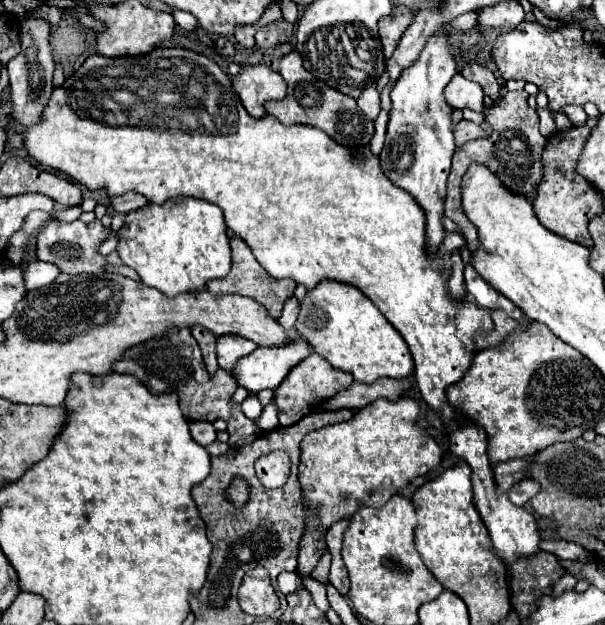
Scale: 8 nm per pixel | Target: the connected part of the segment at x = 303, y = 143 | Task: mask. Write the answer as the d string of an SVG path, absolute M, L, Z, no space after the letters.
M154 48L150 54L146 56L126 56L126 58L106 58L106 56L98 56L98 54L92 54L78 72L74 72L62 88L54 88L54 94L52 94L52 100L48 102L48 112L44 112L44 120L40 124L34 124L32 128L24 128L24 146L28 148L28 154L44 164L44 166L50 166L54 170L60 170L60 172L66 172L68 176L72 176L74 180L78 180L80 184L84 184L86 188L90 190L98 190L98 188L104 188L108 190L108 196L114 198L114 196L120 196L120 194L126 194L126 192L138 192L138 194L144 194L150 202L158 204L158 202L164 202L166 198L174 198L174 196L192 196L192 198L202 198L202 200L208 200L216 206L222 208L224 212L224 218L226 218L226 226L236 234L240 236L254 252L256 260L260 262L260 266L272 276L272 278L292 278L296 284L304 284L306 290L312 290L318 282L322 282L324 278L326 280L336 280L336 282L344 282L344 284L354 284L356 288L360 288L368 298L372 298L372 302L376 302L376 306L380 308L380 312L386 316L386 320L390 320L390 324L402 334L402 338L406 340L410 352L412 352L412 358L414 358L414 378L416 378L416 384L418 384L418 390L422 394L422 400L434 410L440 414L442 422L444 424L452 424L458 422L458 428L448 432L448 438L450 438L450 450L452 454L456 454L458 458L466 460L472 468L472 486L474 486L474 504L490 532L490 538L492 538L492 544L494 544L494 552L496 556L504 562L504 566L510 566L514 562L518 562L520 558L530 558L530 556L536 556L540 552L540 528L538 528L538 522L534 518L534 514L526 508L520 508L520 506L514 506L508 498L508 494L498 494L496 492L496 480L494 480L494 470L492 470L492 464L490 464L490 458L488 458L488 436L484 432L484 428L476 422L468 422L466 418L460 416L458 420L458 412L456 408L450 406L448 402L448 396L446 396L446 388L450 384L456 384L458 380L462 380L462 376L468 372L470 364L472 364L472 358L476 354L476 342L474 338L478 334L484 334L484 332L492 332L494 330L494 324L492 324L492 318L490 318L490 310L484 310L480 308L478 304L470 302L470 300L454 300L450 296L450 288L448 288L448 278L450 278L450 272L452 272L452 262L450 262L450 256L454 252L462 252L466 248L466 238L458 232L446 232L438 252L434 256L428 254L428 246L426 246L426 218L424 218L424 210L418 206L418 202L402 188L398 188L380 168L380 160L378 156L374 156L370 152L370 146L360 146L360 148L346 148L346 146L340 146L338 142L334 142L326 132L322 132L320 128L314 128L314 126L308 126L308 124L292 124L292 126L284 126L282 122L278 122L274 116L266 114L262 118L252 118L248 116L248 112L244 110L244 106L240 104L240 98L236 96L234 88L232 88L232 82L228 78L228 74L222 72L222 68L202 56L202 54L196 54L192 50L184 50L184 48Z

